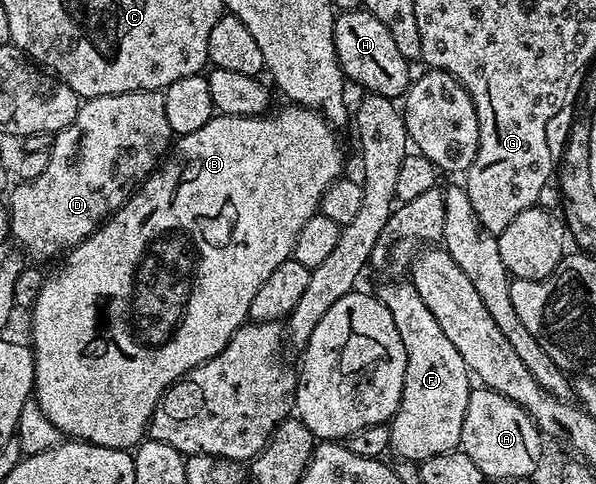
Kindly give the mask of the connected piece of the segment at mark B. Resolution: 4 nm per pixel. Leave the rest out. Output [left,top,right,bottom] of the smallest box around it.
[29,105,343,449]

